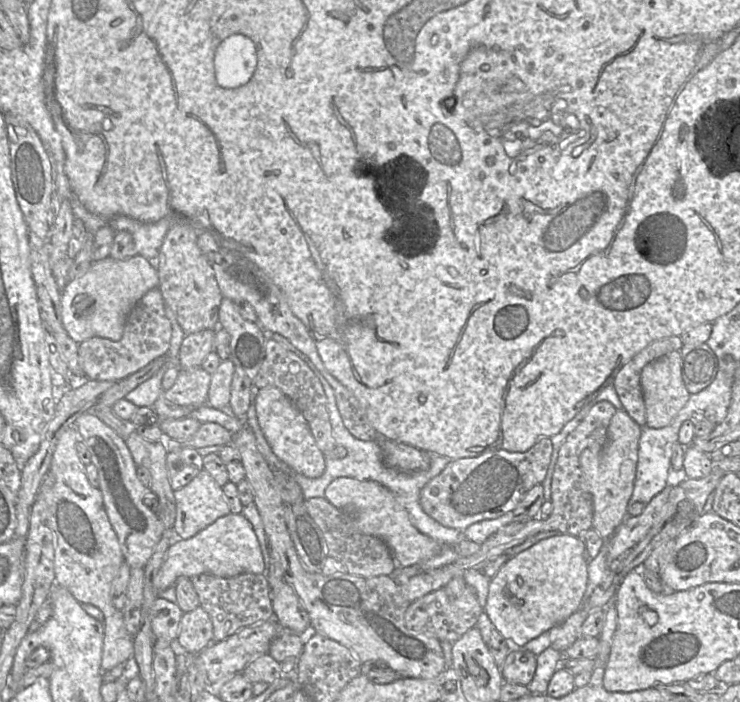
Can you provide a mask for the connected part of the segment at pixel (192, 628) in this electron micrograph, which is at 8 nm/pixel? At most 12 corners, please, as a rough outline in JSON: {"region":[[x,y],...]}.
{"region":[[198,606],[183,614],[176,641],[191,654],[214,642],[213,624]]}

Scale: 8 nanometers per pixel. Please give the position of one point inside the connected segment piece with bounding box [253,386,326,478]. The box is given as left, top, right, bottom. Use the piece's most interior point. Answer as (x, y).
(286, 431)

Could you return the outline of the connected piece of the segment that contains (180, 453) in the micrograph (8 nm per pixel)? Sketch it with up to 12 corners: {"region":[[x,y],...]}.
{"region":[[192,448],[169,451],[166,467],[176,491],[203,470]]}

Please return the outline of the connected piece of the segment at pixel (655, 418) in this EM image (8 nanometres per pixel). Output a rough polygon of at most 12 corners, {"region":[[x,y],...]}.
{"region":[[680,351],[641,371],[646,427],[669,425],[690,398]]}

